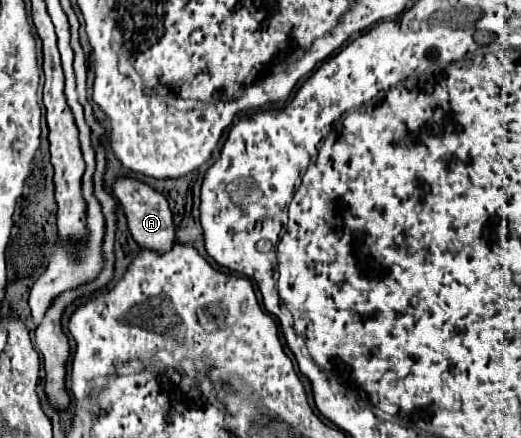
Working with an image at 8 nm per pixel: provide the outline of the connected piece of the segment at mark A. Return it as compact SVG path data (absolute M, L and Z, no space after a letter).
M116 178L112 184L112 194L118 198L118 202L124 210L126 222L128 222L128 230L140 248L150 248L150 250L162 252L162 250L170 250L170 246L174 246L172 212L168 208L166 198L160 192L156 192L154 188L150 188L148 184L136 180L136 178Z

